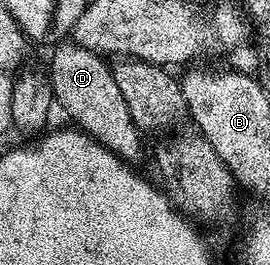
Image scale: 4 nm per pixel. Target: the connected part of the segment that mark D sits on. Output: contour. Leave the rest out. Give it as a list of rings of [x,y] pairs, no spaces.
[[[74,41],[60,42],[52,51],[55,52],[51,55],[49,78],[58,110],[60,107],[78,130],[86,131],[114,155],[135,161],[143,151],[144,136],[133,117],[129,117],[129,105],[125,105],[125,97],[121,97],[117,81],[113,81],[108,60]]]

